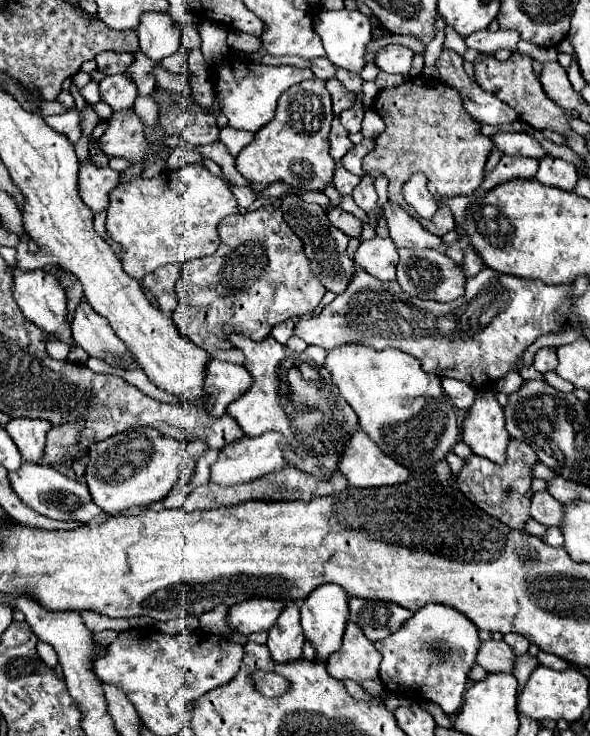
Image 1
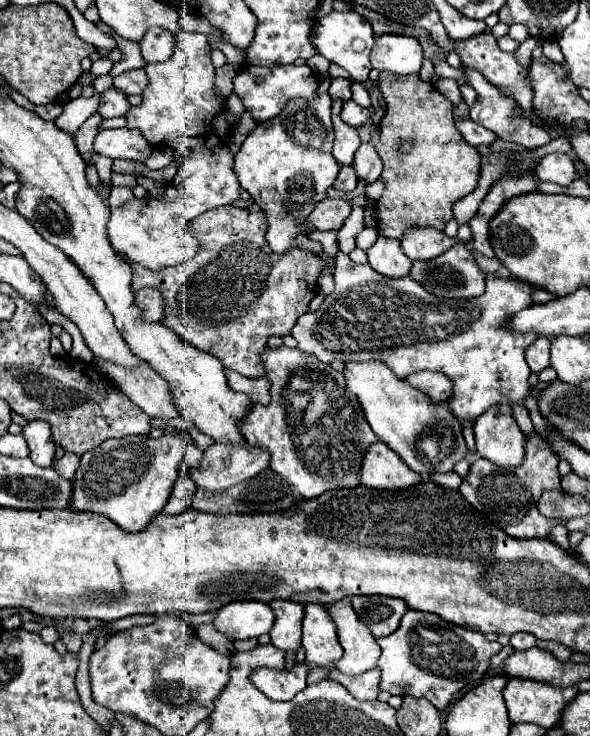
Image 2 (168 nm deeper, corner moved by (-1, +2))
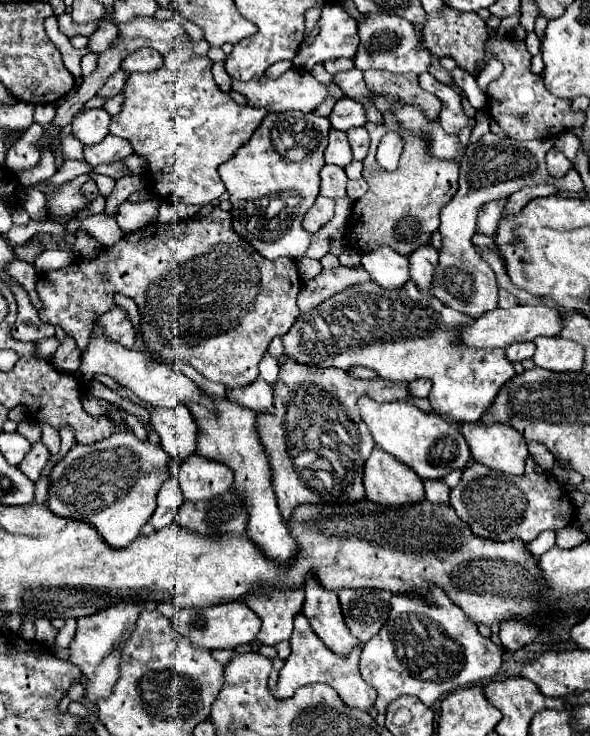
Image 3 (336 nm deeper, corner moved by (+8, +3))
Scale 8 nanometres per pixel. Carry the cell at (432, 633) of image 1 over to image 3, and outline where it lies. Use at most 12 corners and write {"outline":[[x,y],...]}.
{"outline":[[393,594],[359,672],[425,706],[501,668],[449,598]]}

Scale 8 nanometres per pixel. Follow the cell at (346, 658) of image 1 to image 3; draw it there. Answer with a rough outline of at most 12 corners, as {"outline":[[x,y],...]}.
{"outline":[[313,572],[305,580],[301,612],[333,652],[359,646],[343,624],[337,592]]}

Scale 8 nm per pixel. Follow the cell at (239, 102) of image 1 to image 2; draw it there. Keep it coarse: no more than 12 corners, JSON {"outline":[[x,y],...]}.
{"outline":[[308,65],[242,67],[234,93],[252,119],[274,119],[288,99],[314,97]]}

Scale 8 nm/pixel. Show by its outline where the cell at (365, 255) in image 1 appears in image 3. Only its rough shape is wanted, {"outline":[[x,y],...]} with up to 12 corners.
{"outline":[[391,248],[361,258],[387,290],[409,282],[409,260]]}

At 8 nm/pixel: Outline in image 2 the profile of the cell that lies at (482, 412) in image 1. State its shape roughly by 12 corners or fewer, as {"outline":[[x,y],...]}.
{"outline":[[508,405],[474,421],[478,455],[500,467],[524,457],[524,433]]}

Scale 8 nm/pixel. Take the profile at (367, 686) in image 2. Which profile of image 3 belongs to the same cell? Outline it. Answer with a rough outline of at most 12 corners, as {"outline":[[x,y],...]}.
{"outline":[[295,616],[279,700],[323,682],[347,706],[369,712],[375,688]]}

